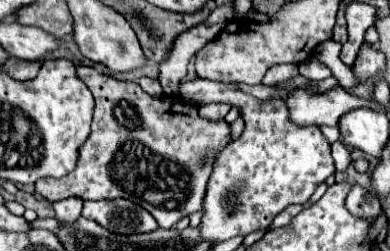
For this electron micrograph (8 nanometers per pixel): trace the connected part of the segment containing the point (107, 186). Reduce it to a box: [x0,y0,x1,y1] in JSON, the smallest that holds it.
[35,67,229,229]

